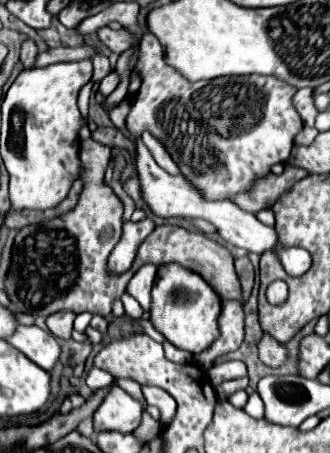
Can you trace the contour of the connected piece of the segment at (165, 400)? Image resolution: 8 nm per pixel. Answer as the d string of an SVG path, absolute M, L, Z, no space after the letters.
M144 386L144 388L142 388L142 394L144 394L144 400L146 400L150 406L156 406L156 408L160 410L160 414L162 414L160 422L162 422L162 426L166 426L166 424L172 420L174 412L176 412L176 400L174 400L166 390L154 388L154 386Z

